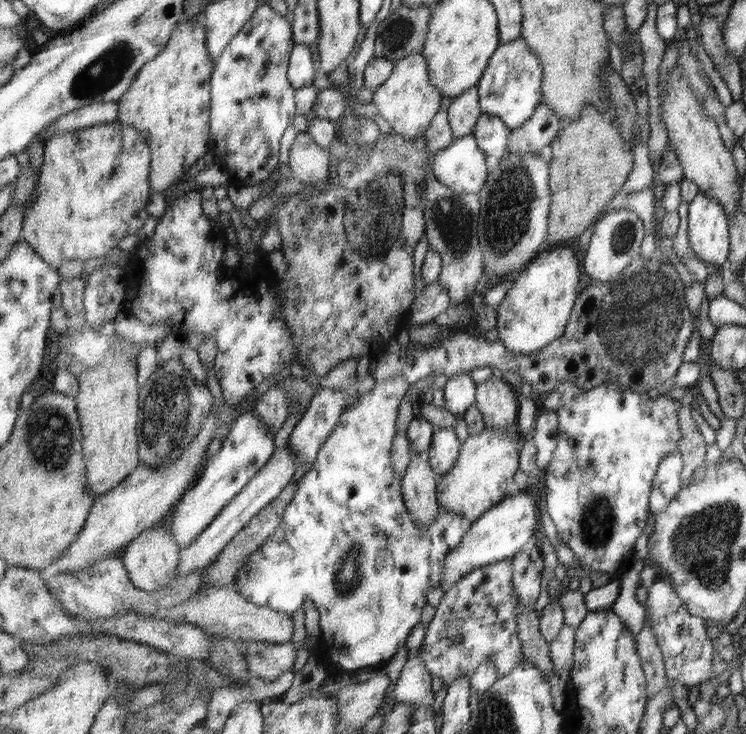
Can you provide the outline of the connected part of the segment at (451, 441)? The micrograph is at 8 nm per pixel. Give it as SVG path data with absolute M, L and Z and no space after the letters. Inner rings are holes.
M453 428L436 429L428 451L433 471L438 475L451 472L453 466L457 464L463 443Z

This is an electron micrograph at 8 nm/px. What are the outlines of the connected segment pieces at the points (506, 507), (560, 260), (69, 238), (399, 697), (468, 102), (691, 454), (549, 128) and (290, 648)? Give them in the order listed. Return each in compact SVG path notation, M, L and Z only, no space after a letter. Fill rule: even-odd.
M520 490L517 494L508 495L505 501L501 501L473 522L461 544L447 556L446 570L439 588L447 592L471 570L497 561L513 560L519 550L528 549L541 527L539 514L539 503L535 502L535 494Z
M552 247L541 252L526 269L517 274L513 287L497 310L497 335L512 354L532 356L566 333L584 276L581 258L573 248Z
M119 120L116 123L107 123L102 125L90 126L89 129L75 129L67 133L57 133L51 139L43 143L44 160L39 172L39 184L36 186L36 194L33 202L28 204L25 214L25 225L21 236L21 242L31 244L35 251L54 268L59 268L62 259L72 259L76 261L87 261L109 255L113 248L117 249L119 242L129 235L138 234L150 218L147 208L147 202L151 198L151 147L146 138L143 138L142 132L135 126L126 125Z
M419 622L411 632L411 638L407 638L411 652L407 654L408 659L394 688L393 697L396 703L432 706L435 702L435 694L431 688L433 676L421 656L421 645L425 640L427 628L427 624Z
M475 86L453 98L447 112L455 137L473 135L479 118L484 115L480 105L479 88Z
M685 406L679 412L679 425L683 431L683 438L679 440L679 451L683 455L686 466L681 475L683 475L683 480L689 480L697 469L704 466L708 444L693 418L693 406Z
M541 103L530 120L509 136L507 153L546 153L557 138L565 120L547 105Z
M267 641L244 642L247 651L249 672L252 677L259 677L268 681L277 680L283 673L293 671L297 660L297 648L292 641L285 644L275 644Z

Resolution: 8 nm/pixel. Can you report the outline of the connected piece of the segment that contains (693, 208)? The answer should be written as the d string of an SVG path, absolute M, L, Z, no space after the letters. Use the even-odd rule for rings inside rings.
M698 192L689 203L688 235L691 247L709 267L722 267L730 257L730 219L719 199Z

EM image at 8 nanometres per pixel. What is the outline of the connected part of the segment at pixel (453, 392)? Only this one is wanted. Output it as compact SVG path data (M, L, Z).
M461 371L449 378L443 388L445 410L463 416L475 404L477 387L469 371Z

